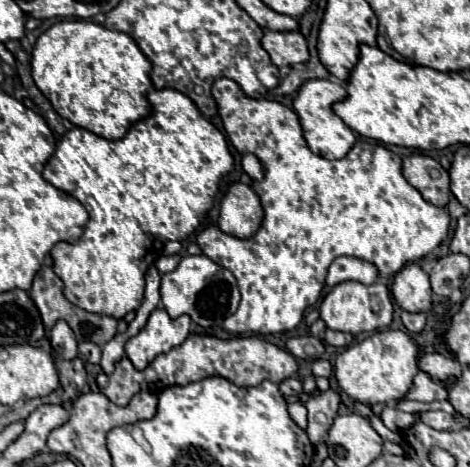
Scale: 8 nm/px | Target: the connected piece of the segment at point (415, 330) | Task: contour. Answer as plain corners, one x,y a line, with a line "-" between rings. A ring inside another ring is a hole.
401,312
401,320
403,326
411,332
411,334
419,334
425,326
425,314
411,314
411,312

